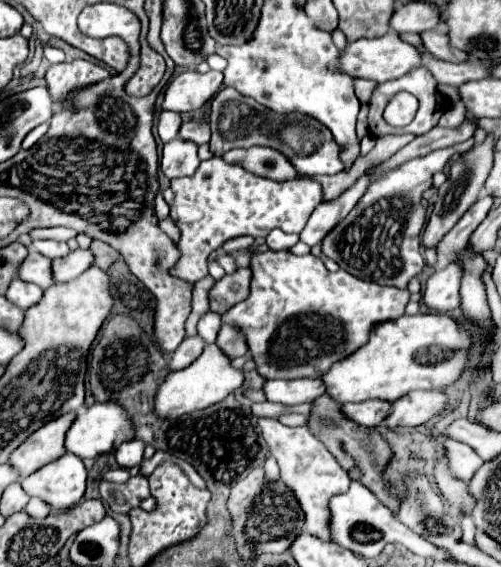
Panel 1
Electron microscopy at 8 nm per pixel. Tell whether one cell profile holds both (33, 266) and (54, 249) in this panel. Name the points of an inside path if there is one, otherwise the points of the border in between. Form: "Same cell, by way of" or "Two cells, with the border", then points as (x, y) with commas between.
Two cells, with the border (30, 249), (39, 251), (42, 255), (44, 255), (44, 257), (48, 257), (48, 259), (52, 260)

